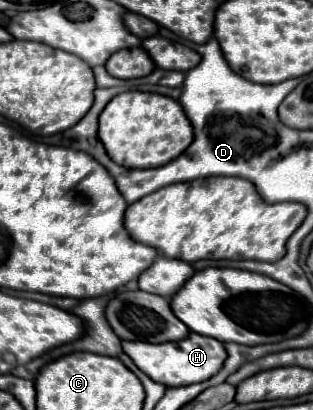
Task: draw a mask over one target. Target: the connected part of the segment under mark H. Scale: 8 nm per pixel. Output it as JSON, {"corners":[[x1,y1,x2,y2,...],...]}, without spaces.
{"corners":[[190,333,182,341,174,343,146,343,146,341,122,341,122,351,134,361,134,365,146,373,156,383,162,383,166,387,180,387,180,385,192,385,210,379,216,375,226,359,224,345,212,337]]}

